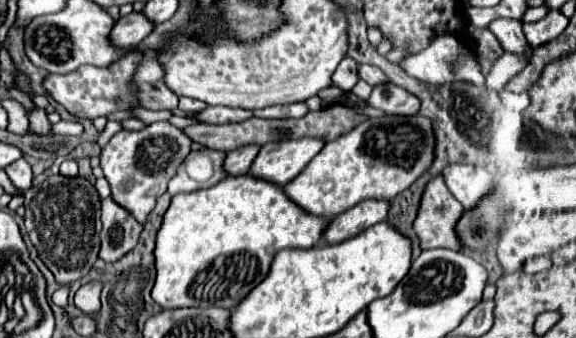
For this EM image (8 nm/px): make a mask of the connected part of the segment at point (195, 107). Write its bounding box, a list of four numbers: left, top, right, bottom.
[179,97,207,111]

